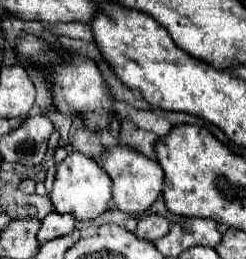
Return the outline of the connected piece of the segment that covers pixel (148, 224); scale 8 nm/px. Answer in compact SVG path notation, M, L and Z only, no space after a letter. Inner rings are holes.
M146 215L146 217L142 217L138 221L138 227L136 227L134 233L136 233L138 239L156 243L168 231L170 231L170 221L166 217L162 217L162 215Z

